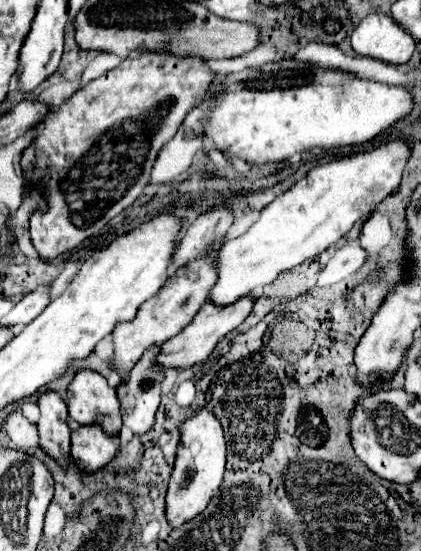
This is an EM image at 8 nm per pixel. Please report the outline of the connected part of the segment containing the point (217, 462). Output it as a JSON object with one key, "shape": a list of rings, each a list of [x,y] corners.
{"shape":[[[206,407],[196,409],[192,417],[180,423],[178,431],[180,431],[180,445],[176,451],[176,461],[166,493],[166,519],[172,529],[192,521],[208,507],[208,501],[218,493],[218,487],[222,485],[224,463],[226,463],[224,461],[226,441],[224,441],[222,425],[210,409]]]}

